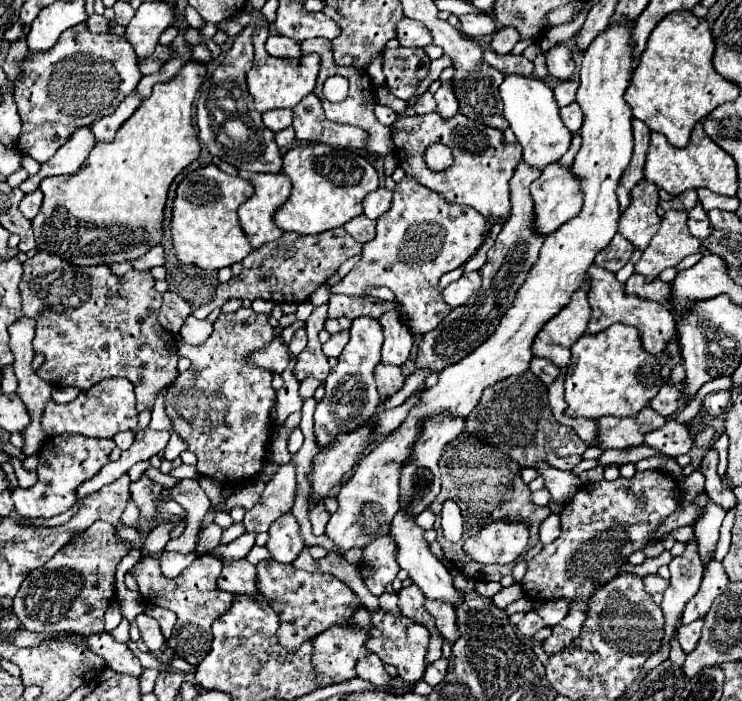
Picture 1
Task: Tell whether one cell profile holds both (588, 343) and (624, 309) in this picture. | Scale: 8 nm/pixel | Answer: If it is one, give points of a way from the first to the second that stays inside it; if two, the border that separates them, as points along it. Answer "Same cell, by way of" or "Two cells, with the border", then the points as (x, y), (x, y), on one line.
Two cells, with the border (586, 333), (598, 334), (606, 330), (611, 324), (616, 323), (634, 326), (639, 331), (643, 348), (649, 354), (661, 360)

